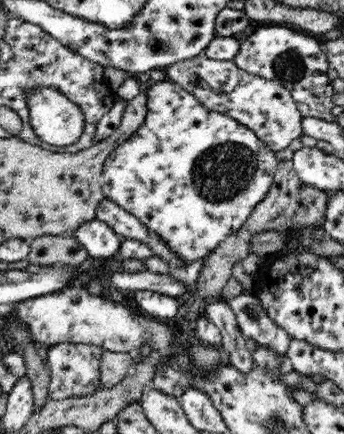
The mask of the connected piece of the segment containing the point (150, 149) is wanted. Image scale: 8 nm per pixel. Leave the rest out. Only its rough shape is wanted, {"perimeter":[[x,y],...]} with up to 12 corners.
{"perimeter":[[170,79],[105,159],[105,199],[186,266],[280,161]]}

